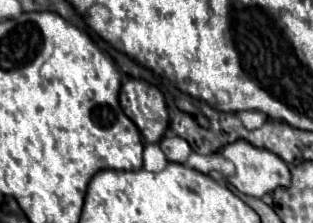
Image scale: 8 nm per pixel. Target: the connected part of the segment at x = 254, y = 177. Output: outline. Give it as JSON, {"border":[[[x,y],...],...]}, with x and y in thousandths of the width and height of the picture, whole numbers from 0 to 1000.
{"border":[[[760,628],[735,655],[716,655],[703,700],[748,726],[754,780],[735,798],[735,816],[773,870],[837,888],[843,870],[927,834],[927,753],[856,673],[824,673],[792,637]]]}

